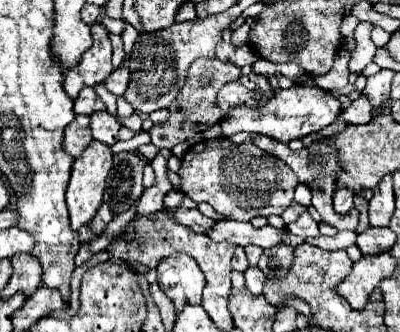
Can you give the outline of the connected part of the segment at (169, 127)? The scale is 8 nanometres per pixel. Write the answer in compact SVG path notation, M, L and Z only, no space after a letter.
M194 62L194 66L190 66L190 78L186 78L186 86L180 90L178 98L174 100L174 104L170 104L170 118L162 124L154 124L150 128L150 136L152 136L152 144L156 148L172 148L180 142L186 142L192 134L196 132L204 132L210 126L218 124L222 118L222 112L216 106L216 94L218 90L240 78L240 68L226 64L226 62Z

